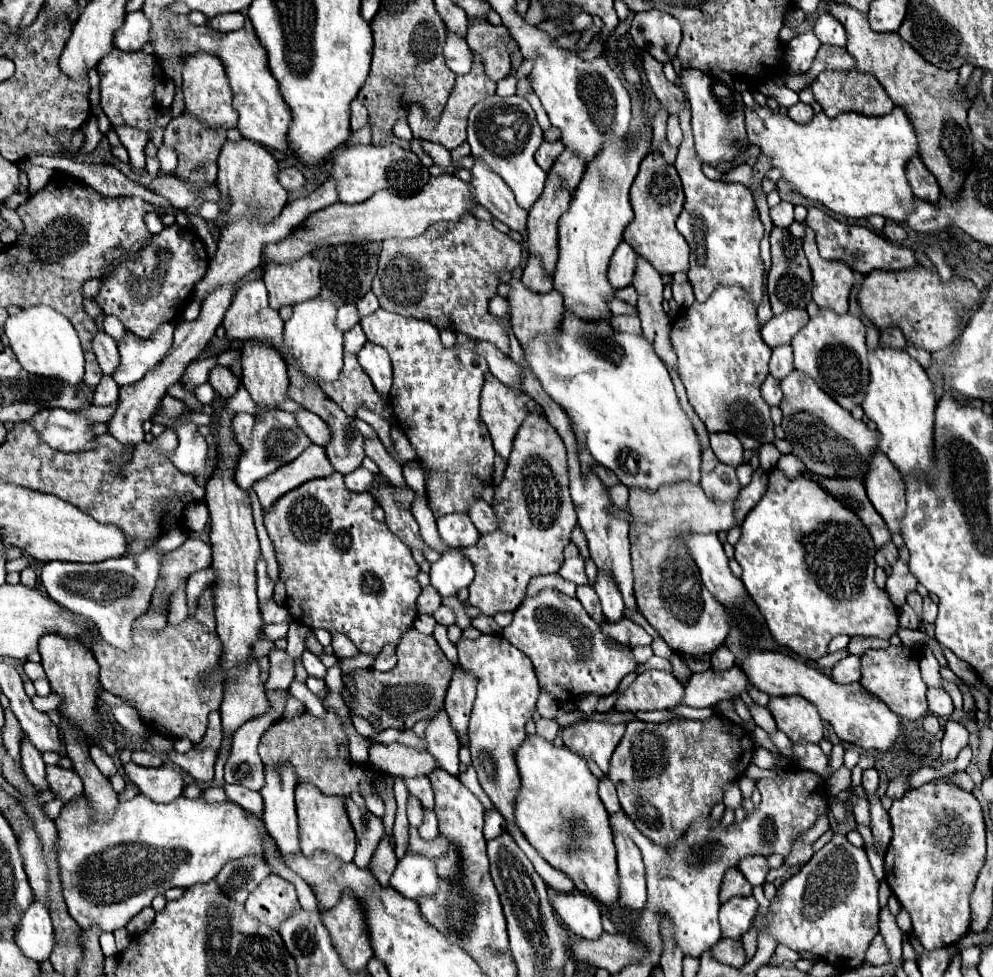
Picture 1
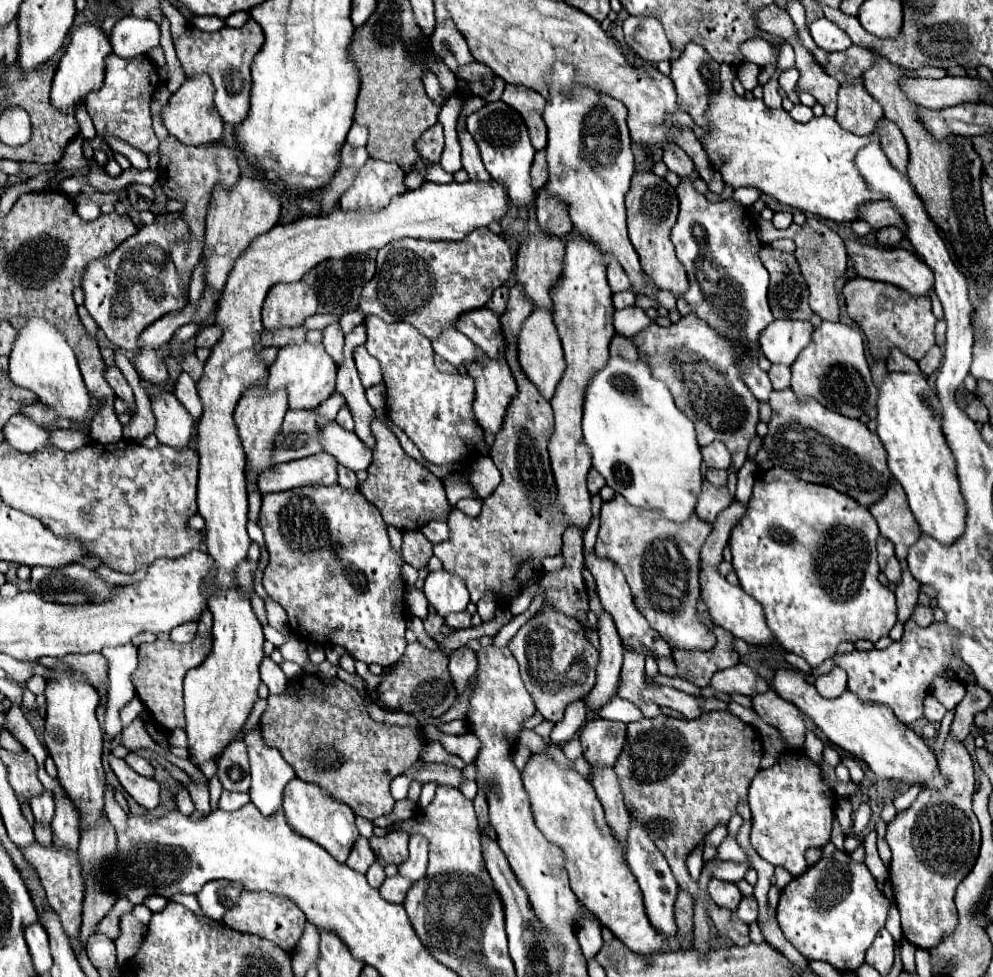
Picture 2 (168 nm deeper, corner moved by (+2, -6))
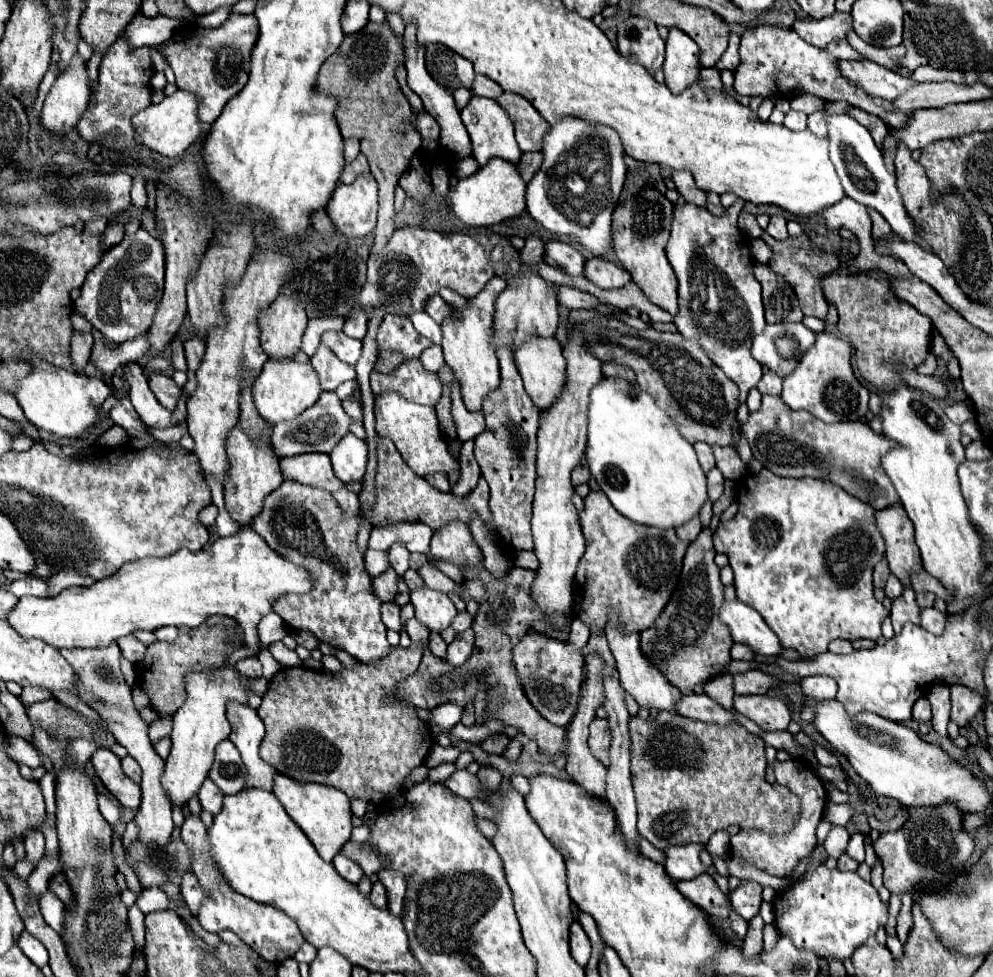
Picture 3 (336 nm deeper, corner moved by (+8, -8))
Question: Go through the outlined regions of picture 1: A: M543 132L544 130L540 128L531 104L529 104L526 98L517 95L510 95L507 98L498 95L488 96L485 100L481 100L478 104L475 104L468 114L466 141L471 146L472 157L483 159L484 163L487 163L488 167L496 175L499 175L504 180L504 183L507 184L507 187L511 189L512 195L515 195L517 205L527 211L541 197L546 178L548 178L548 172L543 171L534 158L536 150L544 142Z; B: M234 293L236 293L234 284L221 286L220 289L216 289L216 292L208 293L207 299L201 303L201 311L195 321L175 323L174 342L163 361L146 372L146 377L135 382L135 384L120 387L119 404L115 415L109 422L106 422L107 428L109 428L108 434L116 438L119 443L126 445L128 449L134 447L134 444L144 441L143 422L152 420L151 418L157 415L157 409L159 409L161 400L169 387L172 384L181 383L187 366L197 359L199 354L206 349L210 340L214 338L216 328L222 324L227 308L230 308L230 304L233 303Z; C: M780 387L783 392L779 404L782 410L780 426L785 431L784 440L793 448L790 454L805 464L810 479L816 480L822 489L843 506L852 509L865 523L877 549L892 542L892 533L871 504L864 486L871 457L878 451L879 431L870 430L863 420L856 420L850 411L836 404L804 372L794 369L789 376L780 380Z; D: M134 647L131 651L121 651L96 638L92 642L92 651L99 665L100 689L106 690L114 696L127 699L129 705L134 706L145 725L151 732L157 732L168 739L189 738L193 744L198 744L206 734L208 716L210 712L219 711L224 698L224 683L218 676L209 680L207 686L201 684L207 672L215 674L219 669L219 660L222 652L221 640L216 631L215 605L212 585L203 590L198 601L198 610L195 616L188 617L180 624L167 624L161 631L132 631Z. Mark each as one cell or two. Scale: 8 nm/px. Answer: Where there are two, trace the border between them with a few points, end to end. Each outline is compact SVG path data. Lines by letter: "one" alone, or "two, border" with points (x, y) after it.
A: one
B: one
C: two, border (809, 474), (813, 473), (818, 476), (854, 476), (863, 483)
D: one

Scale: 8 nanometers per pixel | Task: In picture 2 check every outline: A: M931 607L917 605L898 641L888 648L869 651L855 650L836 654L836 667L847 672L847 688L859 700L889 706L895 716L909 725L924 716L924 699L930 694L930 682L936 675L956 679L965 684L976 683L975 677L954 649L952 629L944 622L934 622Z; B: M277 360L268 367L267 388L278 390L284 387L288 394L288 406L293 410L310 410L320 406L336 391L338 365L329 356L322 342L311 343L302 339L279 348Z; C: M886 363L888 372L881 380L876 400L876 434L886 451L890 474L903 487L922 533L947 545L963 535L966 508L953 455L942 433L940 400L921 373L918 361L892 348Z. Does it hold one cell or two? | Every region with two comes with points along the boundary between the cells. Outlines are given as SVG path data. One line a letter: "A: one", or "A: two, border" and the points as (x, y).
A: two, border (910, 620), (920, 627), (934, 622)
B: one
C: two, border (888, 371), (904, 371), (920, 373)

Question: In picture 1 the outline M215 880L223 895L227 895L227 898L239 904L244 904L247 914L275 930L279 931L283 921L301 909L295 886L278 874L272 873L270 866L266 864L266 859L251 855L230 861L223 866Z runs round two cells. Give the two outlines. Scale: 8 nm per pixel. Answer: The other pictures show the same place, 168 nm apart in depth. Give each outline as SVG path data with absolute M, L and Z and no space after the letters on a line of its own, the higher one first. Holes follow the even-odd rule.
M251 855L225 864L215 880L223 895L239 904L244 904L251 892L269 873L272 871L266 864L266 859Z
M269 873L244 902L247 914L279 931L287 917L301 909L296 889L281 876Z

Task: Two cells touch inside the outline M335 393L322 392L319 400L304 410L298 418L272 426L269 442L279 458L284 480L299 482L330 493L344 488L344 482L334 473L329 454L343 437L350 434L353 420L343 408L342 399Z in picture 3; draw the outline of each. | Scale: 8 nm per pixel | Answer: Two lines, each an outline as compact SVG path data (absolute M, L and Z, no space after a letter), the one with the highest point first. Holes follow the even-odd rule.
M334 391L322 392L319 400L304 410L298 418L272 426L269 442L278 458L310 452L330 454L339 441L350 434L353 420L343 408L342 399L335 393Z
M305 453L279 458L284 480L319 488L335 493L344 488L334 473L332 462L327 453Z

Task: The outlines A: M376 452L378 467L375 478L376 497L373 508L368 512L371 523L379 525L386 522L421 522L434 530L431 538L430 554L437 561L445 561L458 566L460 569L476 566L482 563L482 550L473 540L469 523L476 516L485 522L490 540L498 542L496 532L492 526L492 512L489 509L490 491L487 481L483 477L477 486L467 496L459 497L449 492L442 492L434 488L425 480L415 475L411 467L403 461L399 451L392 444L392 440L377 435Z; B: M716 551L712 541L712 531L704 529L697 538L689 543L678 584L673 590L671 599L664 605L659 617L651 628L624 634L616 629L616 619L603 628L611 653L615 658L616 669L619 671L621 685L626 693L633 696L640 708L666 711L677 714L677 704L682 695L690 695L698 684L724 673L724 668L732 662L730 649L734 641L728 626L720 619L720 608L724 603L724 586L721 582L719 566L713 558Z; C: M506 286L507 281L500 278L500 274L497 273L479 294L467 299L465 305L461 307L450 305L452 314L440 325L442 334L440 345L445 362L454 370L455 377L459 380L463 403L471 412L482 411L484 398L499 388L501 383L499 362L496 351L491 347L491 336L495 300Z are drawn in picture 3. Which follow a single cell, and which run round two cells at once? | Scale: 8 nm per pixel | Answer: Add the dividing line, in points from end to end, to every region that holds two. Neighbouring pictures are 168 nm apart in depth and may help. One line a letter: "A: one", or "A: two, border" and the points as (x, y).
A: two, border (468, 525), (463, 521), (454, 520), (434, 530)
B: two, border (638, 633), (638, 644), (641, 654), (682, 694)
C: one

